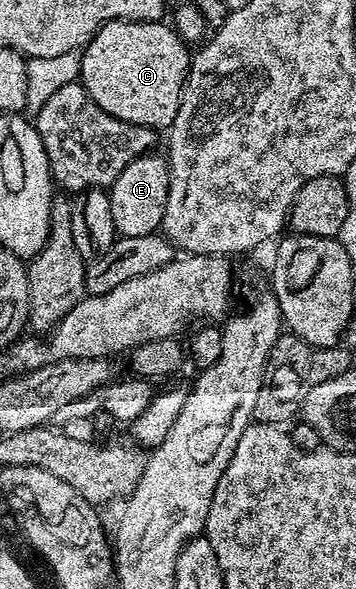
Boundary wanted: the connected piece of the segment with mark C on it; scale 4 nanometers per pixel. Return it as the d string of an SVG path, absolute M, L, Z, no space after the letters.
M165 21L108 22L81 51L80 81L104 112L133 126L151 126L162 132L176 120L180 108L192 57L186 49L187 43Z

